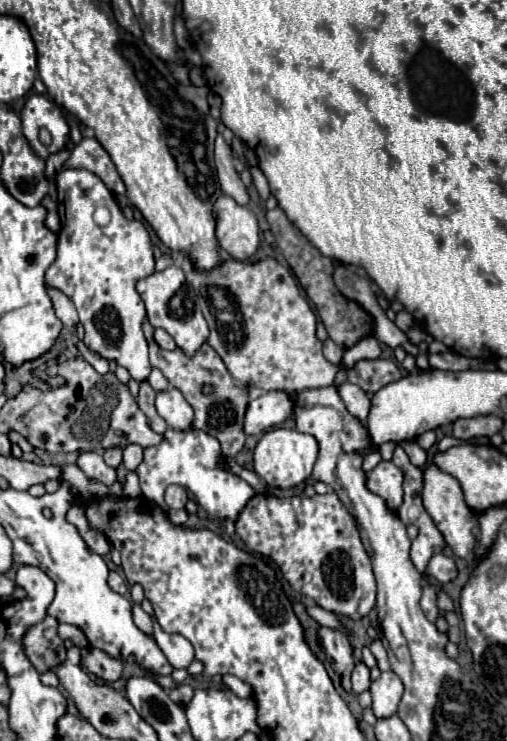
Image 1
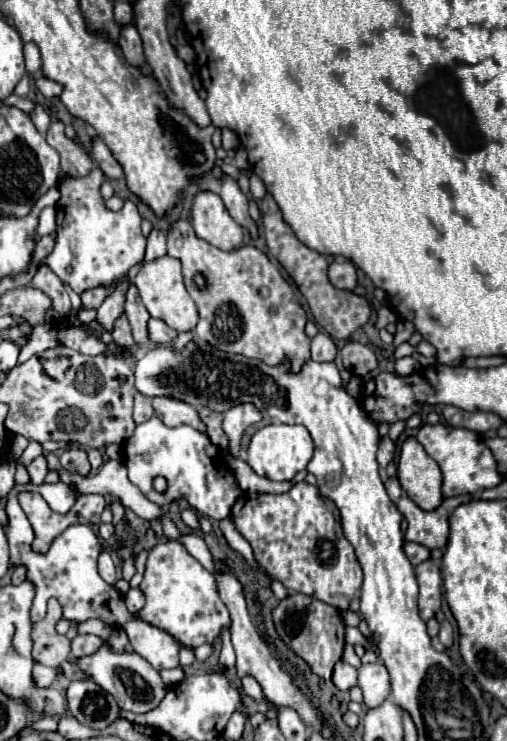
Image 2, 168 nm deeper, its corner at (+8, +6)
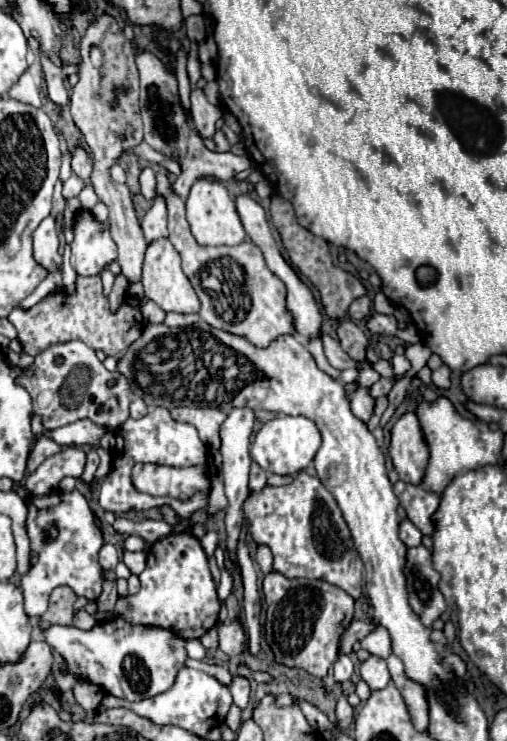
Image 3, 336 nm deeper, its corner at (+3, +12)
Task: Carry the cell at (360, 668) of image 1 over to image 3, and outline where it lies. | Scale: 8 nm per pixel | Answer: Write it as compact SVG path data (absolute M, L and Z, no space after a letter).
M344 654L338 656L338 660L334 664L334 680L336 682L346 682L346 680L350 680L352 672L354 672L352 660L348 656L344 656Z

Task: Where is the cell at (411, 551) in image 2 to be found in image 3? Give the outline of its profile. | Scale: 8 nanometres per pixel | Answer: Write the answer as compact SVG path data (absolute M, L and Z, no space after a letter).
M404 518L404 520L400 522L400 540L402 540L408 548L418 546L420 540L422 540L422 532L420 532L408 518Z

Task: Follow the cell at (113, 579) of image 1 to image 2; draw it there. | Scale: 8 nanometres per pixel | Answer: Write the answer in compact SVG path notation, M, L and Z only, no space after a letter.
M101 552L101 556L99 556L99 574L107 584L117 582L117 572L115 572L113 560L111 560L111 556L107 552Z

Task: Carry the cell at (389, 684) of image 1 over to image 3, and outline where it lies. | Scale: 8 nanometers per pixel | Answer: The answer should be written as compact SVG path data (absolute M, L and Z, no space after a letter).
M370 656L366 662L362 662L360 674L362 674L362 680L372 690L382 690L390 682L386 660L384 658L378 658L378 656Z

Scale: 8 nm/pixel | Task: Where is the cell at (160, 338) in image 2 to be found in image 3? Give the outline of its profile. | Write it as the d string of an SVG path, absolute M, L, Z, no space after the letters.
M168 312L164 324L166 326L192 326L194 322L198 322L200 316L198 314L180 314L180 312Z

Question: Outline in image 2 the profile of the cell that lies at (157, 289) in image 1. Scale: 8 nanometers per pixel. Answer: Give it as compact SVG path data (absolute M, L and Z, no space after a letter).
M161 256L157 260L145 262L141 266L141 270L137 272L137 276L133 278L133 282L139 290L139 296L147 308L147 312L153 318L161 318L167 326L171 326L177 332L191 332L195 328L195 322L199 322L199 314L197 314L195 302L191 302L191 296L187 294L187 290L183 286L179 260L175 260L171 256Z

